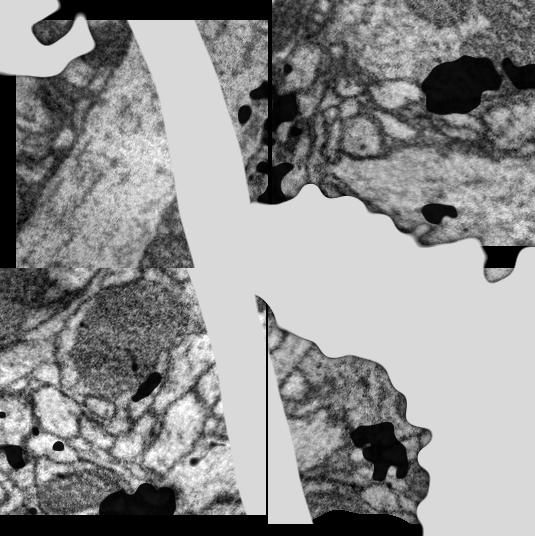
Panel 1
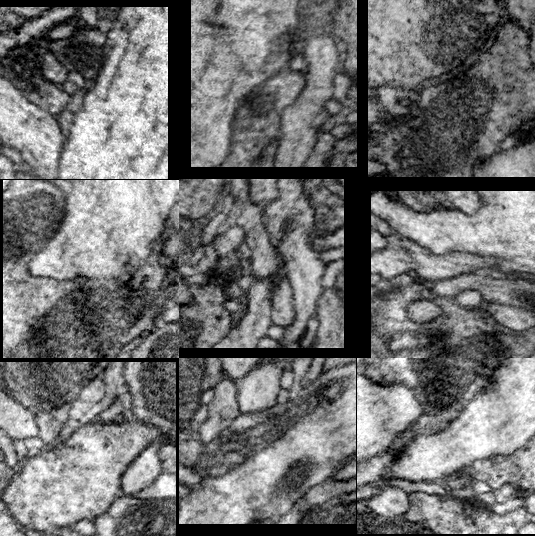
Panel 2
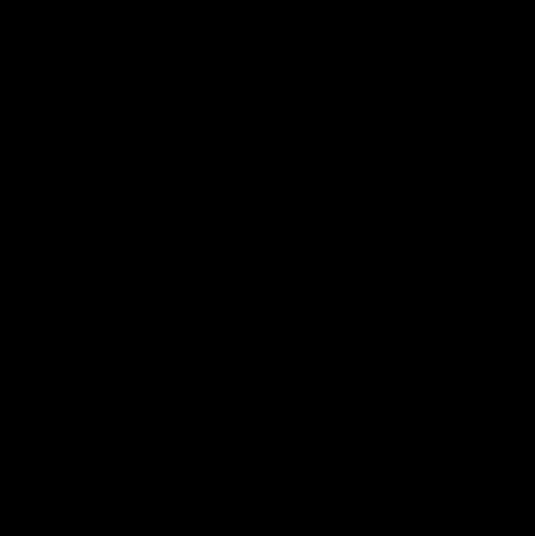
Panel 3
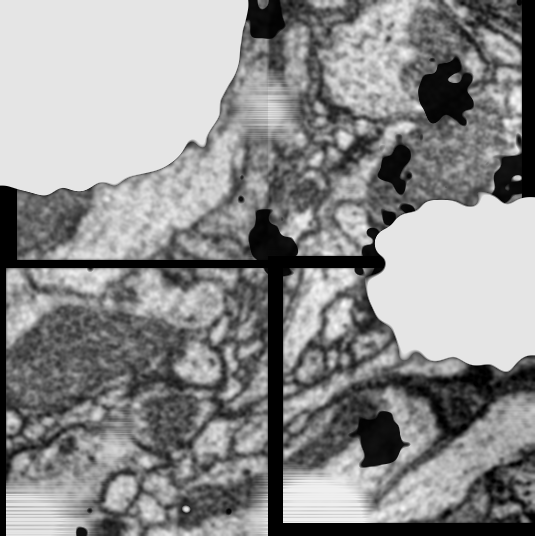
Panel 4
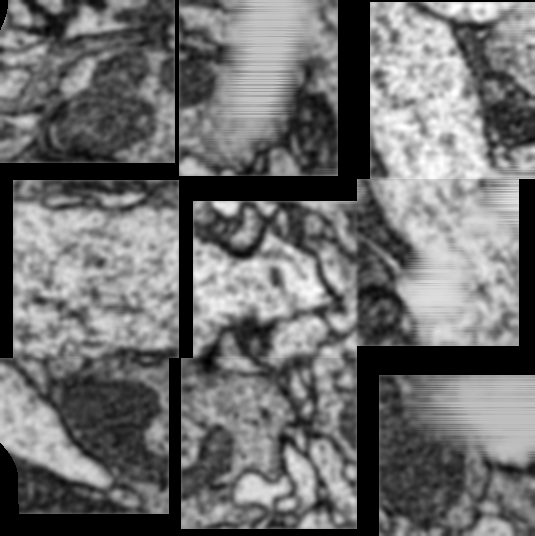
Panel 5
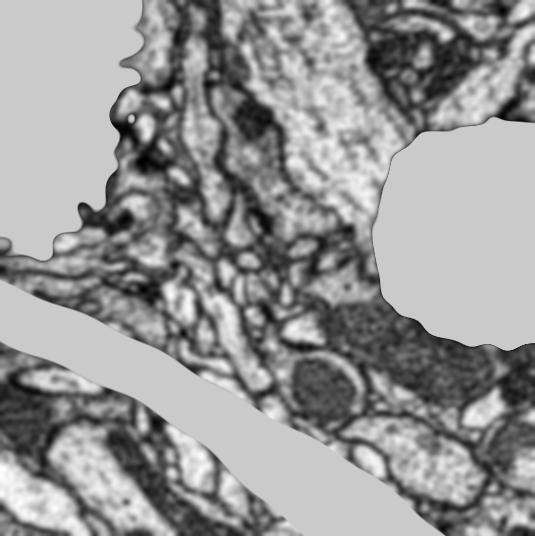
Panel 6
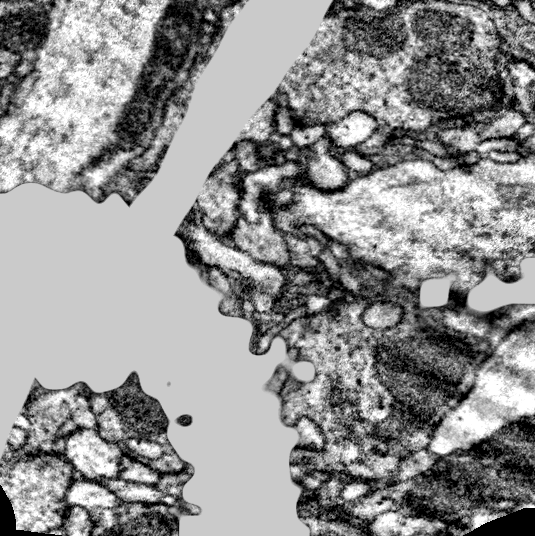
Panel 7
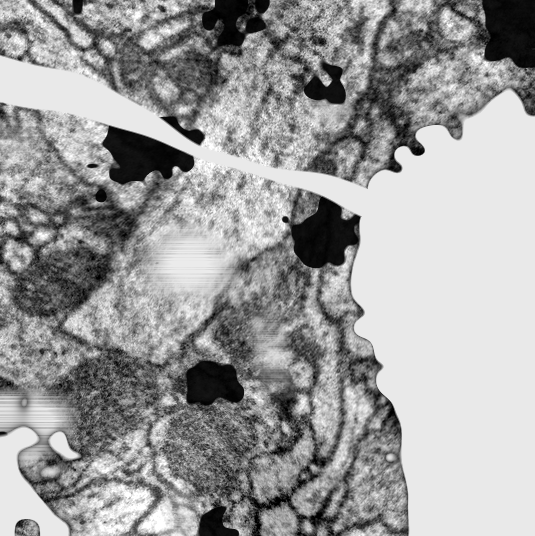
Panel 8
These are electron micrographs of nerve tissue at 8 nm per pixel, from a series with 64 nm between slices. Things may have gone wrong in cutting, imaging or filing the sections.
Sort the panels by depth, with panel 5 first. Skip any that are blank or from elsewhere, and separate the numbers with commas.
5, 7, 1, 8, 2, 6, 4

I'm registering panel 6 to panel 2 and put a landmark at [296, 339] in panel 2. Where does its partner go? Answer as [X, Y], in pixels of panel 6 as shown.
[191, 354]

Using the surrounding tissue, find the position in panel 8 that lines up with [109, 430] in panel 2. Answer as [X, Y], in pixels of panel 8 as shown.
[131, 481]

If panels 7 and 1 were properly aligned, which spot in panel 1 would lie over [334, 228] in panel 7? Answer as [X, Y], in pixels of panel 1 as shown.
[360, 192]

